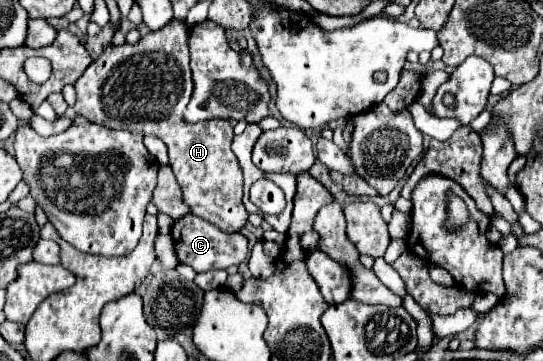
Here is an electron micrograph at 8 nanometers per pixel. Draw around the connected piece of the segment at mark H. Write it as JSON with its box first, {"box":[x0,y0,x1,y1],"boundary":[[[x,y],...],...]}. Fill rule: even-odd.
{"box":[73,18,247,232],"boundary":[[[173,18],[167,26],[147,32],[135,44],[105,46],[101,56],[77,80],[77,102],[73,110],[89,122],[123,128],[133,134],[151,134],[165,142],[169,164],[179,182],[183,202],[191,212],[215,224],[223,232],[239,232],[247,222],[243,198],[243,174],[231,150],[233,128],[227,120],[212,119],[189,124],[183,118],[193,94],[189,48],[189,26]],[[221,186],[235,186],[223,190]]]}

